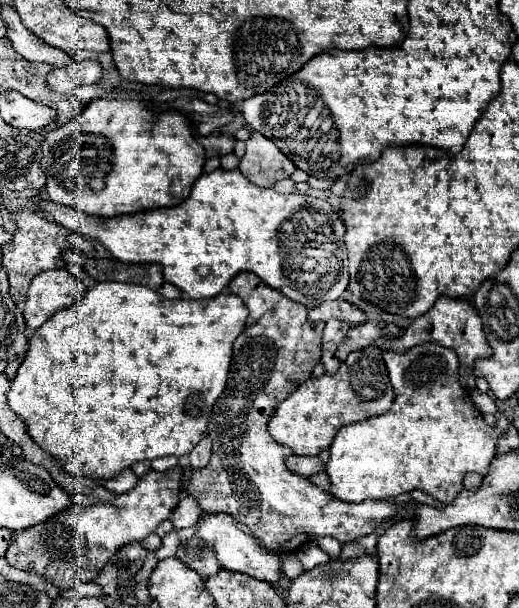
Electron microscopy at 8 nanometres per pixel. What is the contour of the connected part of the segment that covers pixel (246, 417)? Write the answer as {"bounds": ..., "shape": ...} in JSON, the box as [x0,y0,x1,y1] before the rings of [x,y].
{"bounds":[187,271,397,551],"shape":[[[243,271],[229,283],[229,291],[239,295],[243,303],[249,309],[249,319],[245,325],[245,331],[235,339],[233,345],[233,361],[229,371],[229,381],[223,391],[223,395],[217,399],[213,407],[213,415],[207,427],[207,435],[213,441],[213,453],[207,467],[193,469],[191,481],[187,483],[187,493],[193,495],[201,509],[205,513],[229,513],[239,523],[247,525],[255,537],[259,537],[261,545],[267,551],[295,551],[301,543],[311,541],[309,537],[323,537],[331,535],[339,539],[341,543],[357,541],[359,537],[371,533],[381,521],[395,515],[397,505],[391,501],[361,501],[361,503],[345,503],[337,499],[331,493],[325,493],[317,485],[313,485],[309,479],[293,475],[285,459],[291,455],[289,449],[275,443],[273,437],[267,433],[267,421],[285,395],[289,395],[293,389],[303,383],[315,363],[321,359],[321,339],[323,339],[323,325],[325,323],[311,323],[307,317],[307,307],[301,303],[291,301],[277,289],[271,289],[267,283],[263,283],[257,275]]]}

